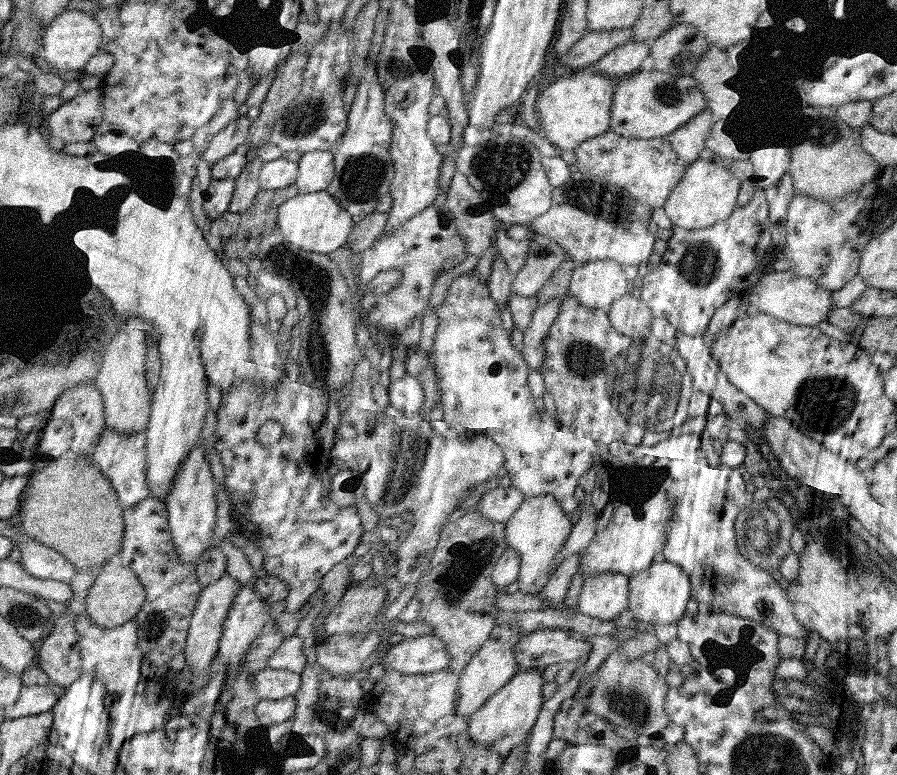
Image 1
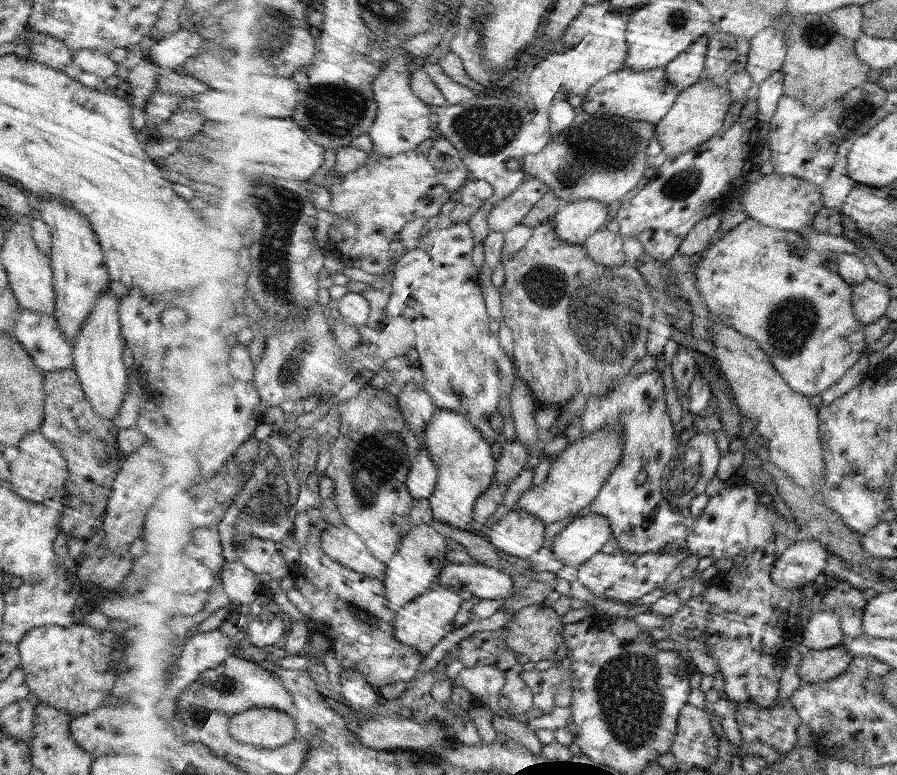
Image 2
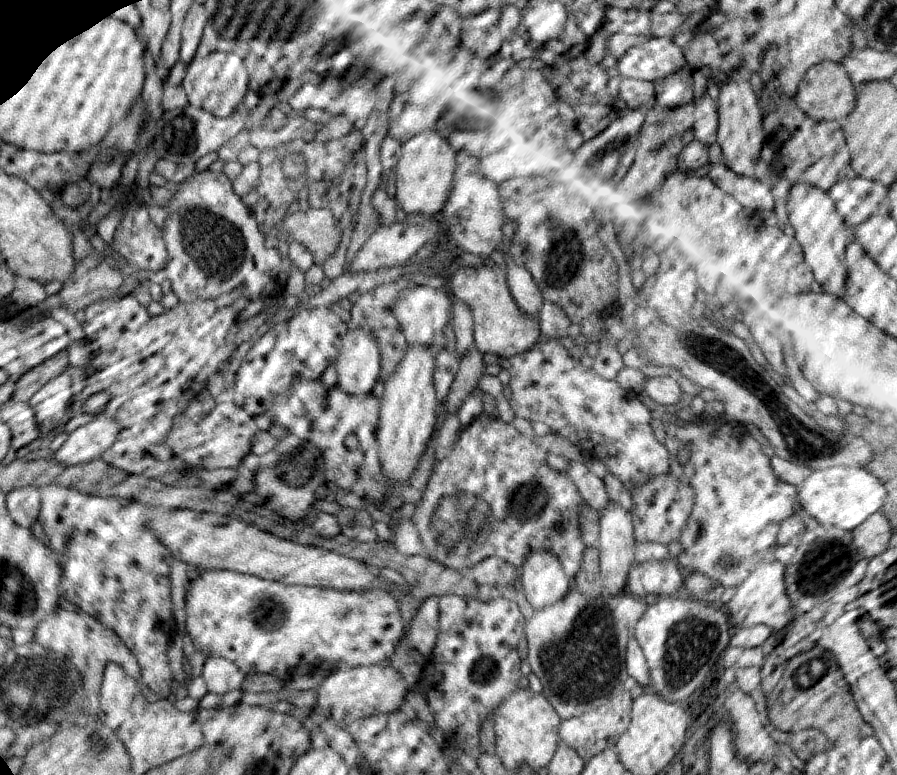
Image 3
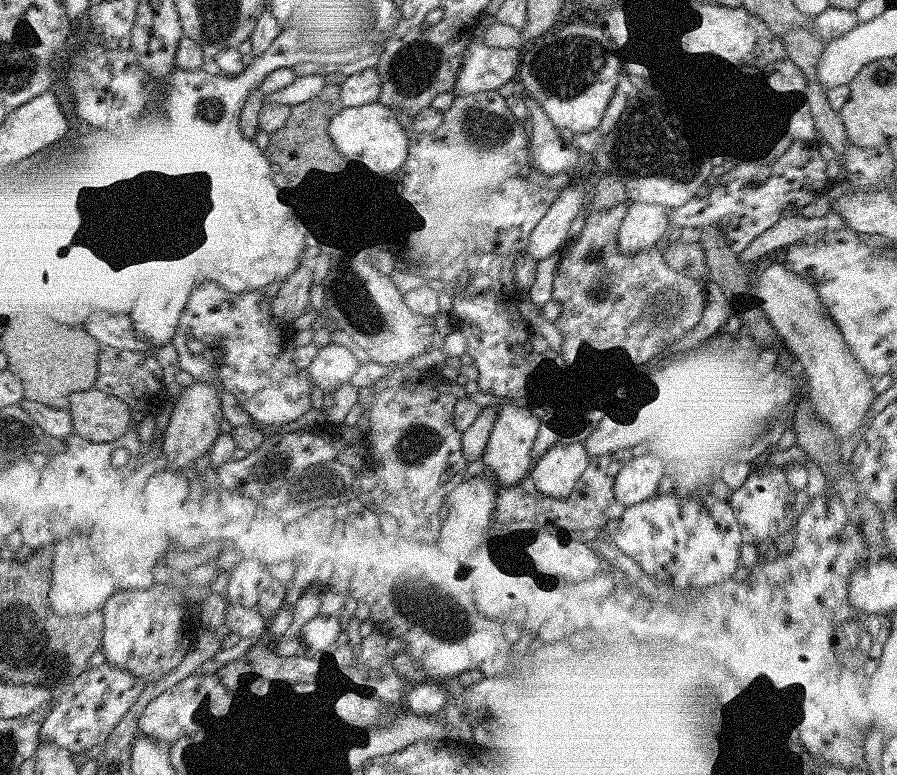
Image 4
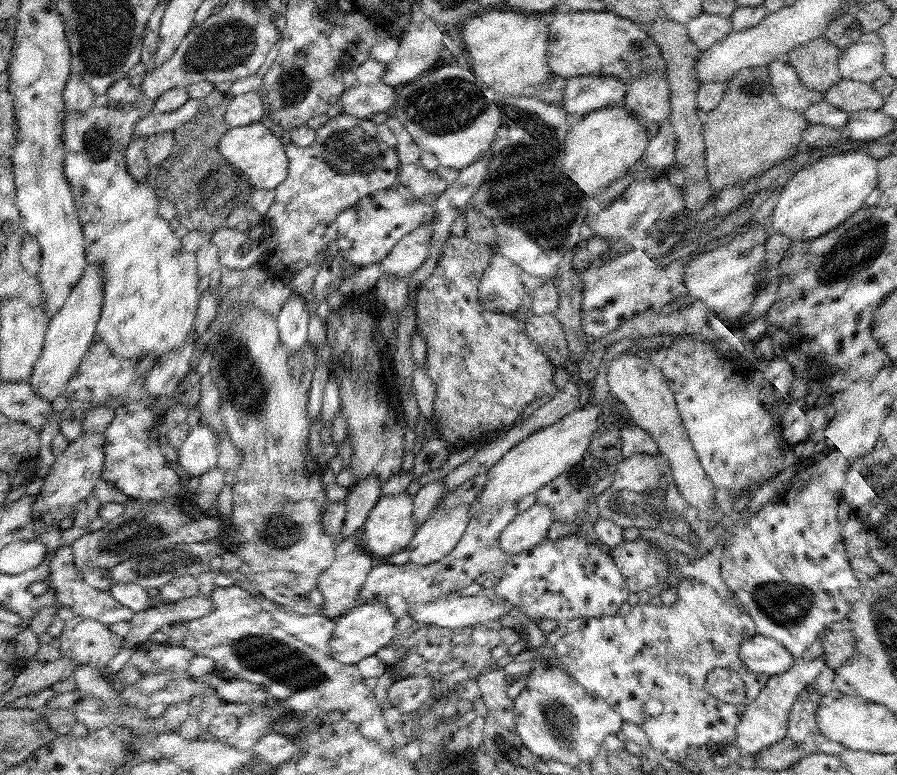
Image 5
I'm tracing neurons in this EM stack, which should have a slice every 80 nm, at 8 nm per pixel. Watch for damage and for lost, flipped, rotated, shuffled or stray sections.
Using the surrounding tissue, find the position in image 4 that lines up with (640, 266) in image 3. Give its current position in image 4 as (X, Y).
(357, 399)

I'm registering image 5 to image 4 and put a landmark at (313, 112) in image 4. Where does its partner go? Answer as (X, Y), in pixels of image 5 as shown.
(198, 133)

